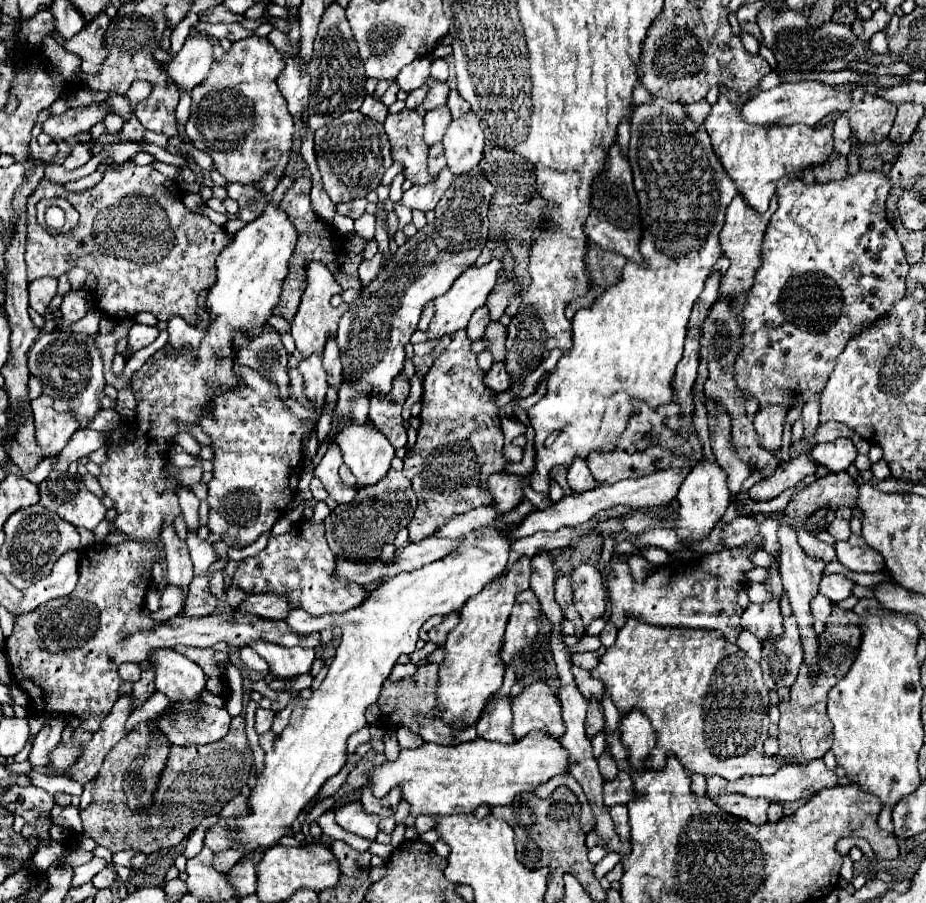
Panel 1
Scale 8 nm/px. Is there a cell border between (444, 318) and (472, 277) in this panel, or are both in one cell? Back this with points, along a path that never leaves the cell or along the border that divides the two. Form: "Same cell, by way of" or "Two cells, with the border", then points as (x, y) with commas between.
Same cell, by way of (462, 299)

